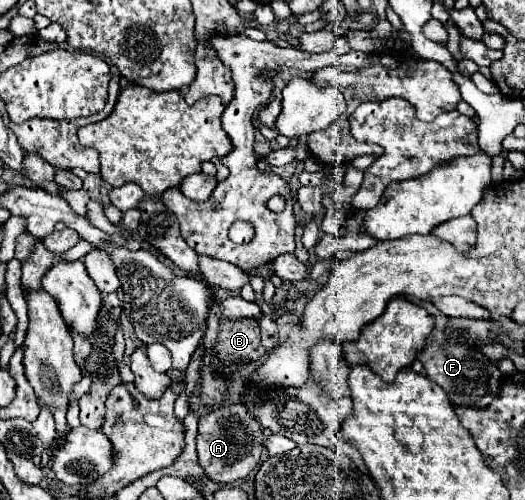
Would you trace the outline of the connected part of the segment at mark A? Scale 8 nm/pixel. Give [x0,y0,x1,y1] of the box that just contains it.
[198,403,264,483]

